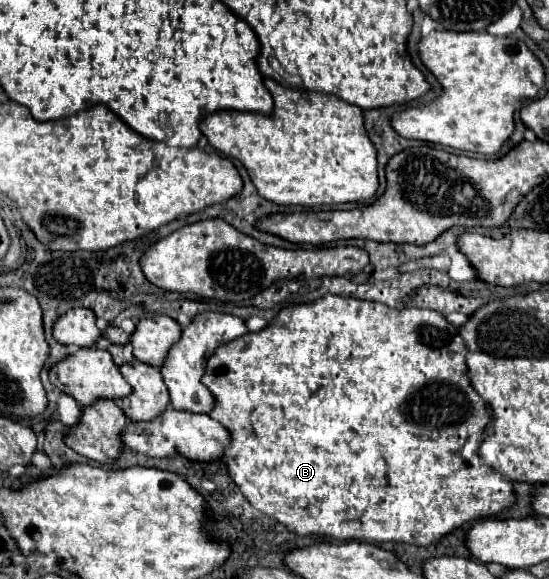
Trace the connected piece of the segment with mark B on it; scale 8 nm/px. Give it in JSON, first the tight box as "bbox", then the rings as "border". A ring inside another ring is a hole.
{"bbox":[202,295,514,545],"border":[[[324,295],[312,303],[300,303],[280,309],[276,319],[258,333],[246,333],[240,339],[220,345],[210,361],[206,361],[206,373],[202,383],[214,397],[214,409],[208,413],[230,431],[230,445],[224,449],[224,463],[228,475],[240,487],[250,505],[264,511],[268,517],[280,521],[298,535],[322,533],[336,539],[356,541],[402,541],[412,545],[436,543],[442,535],[454,531],[462,523],[478,521],[508,509],[514,503],[512,481],[502,473],[484,465],[478,457],[482,433],[488,423],[486,403],[472,389],[466,377],[464,341],[458,337],[458,329],[450,325],[442,313],[426,309],[390,309],[378,301],[364,301],[342,295]]]}

